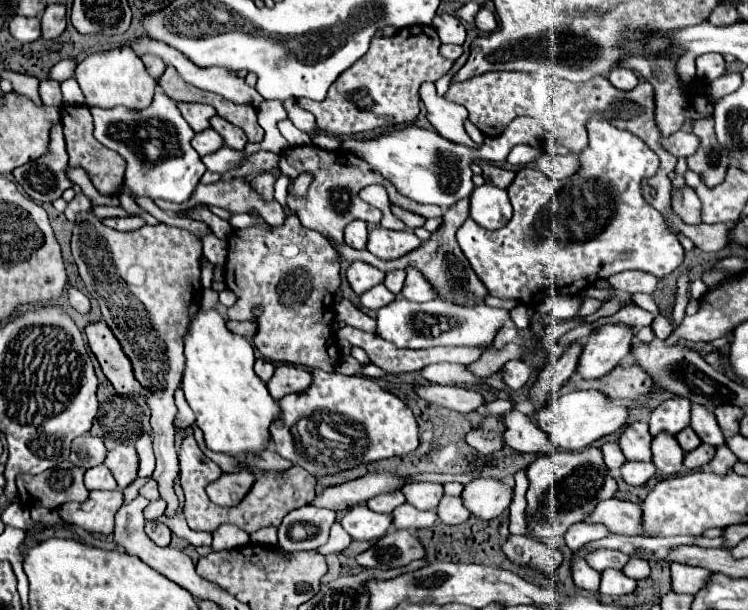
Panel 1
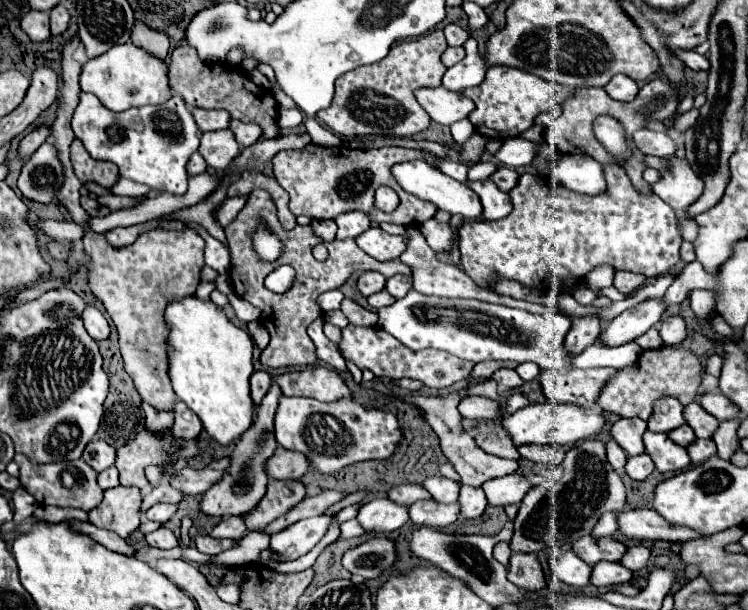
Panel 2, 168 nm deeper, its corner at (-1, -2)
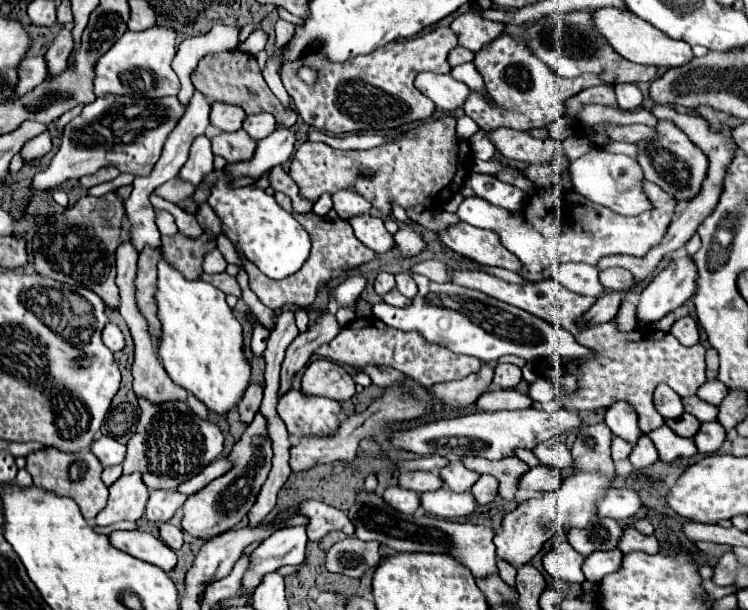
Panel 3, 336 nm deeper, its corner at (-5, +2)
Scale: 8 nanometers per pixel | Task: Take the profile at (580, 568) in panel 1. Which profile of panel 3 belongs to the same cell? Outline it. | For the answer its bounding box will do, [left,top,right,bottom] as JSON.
[542,541,586,583]

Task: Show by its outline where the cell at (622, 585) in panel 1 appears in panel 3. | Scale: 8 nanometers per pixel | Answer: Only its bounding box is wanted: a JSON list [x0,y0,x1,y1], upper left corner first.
[582,549,622,583]

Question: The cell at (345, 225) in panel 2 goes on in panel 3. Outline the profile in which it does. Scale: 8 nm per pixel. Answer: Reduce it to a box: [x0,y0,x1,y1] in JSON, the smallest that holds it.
[332,189,372,219]

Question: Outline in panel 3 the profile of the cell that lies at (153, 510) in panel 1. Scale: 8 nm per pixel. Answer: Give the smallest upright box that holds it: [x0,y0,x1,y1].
[146,491,186,523]

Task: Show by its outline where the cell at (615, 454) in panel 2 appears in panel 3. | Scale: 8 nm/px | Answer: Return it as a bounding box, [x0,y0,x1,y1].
[612,437,632,461]

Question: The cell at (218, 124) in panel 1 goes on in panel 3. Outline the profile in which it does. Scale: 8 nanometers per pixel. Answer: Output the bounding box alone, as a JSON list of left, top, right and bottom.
[244,113,276,141]

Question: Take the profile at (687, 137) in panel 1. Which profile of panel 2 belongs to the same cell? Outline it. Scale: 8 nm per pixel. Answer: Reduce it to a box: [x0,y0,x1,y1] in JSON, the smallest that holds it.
[634,129,678,157]

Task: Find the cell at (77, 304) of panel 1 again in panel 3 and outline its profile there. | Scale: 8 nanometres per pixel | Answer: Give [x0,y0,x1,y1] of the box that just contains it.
[102,323,126,353]

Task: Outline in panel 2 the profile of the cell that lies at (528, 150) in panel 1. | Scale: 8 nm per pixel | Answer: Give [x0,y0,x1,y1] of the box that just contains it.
[494,137,540,167]

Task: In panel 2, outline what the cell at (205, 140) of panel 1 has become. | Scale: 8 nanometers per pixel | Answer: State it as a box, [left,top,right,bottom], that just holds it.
[198,129,240,171]

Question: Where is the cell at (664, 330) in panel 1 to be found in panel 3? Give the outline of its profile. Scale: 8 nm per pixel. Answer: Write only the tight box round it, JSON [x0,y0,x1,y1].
[670,317,698,347]

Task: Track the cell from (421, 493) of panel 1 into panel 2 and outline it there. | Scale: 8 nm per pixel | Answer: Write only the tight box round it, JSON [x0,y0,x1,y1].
[424,477,460,505]

